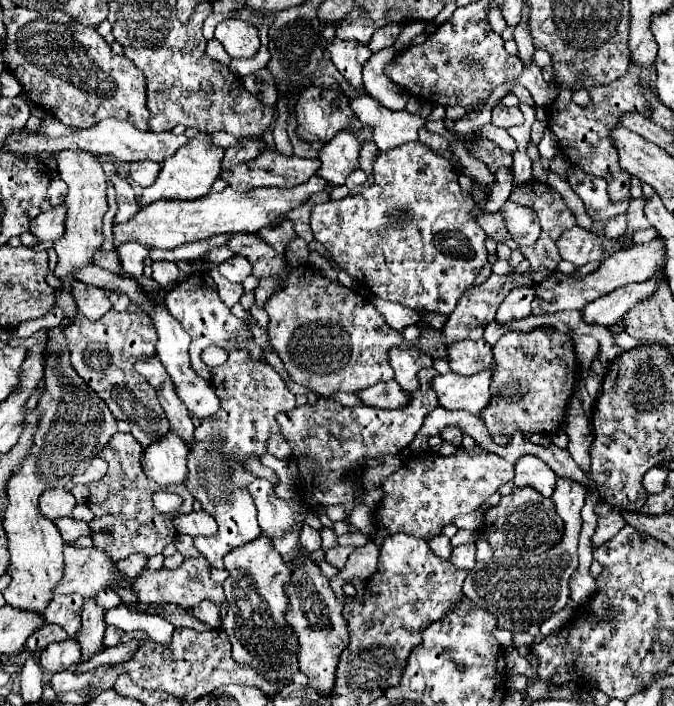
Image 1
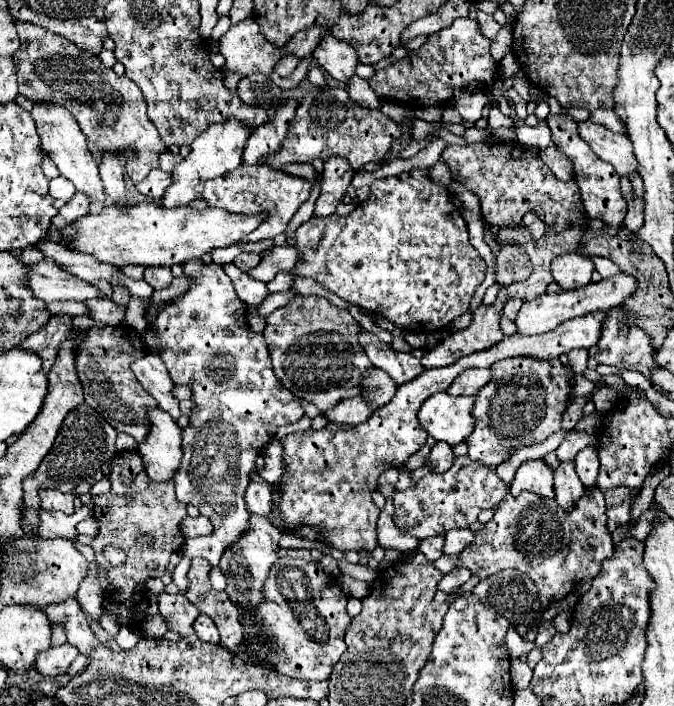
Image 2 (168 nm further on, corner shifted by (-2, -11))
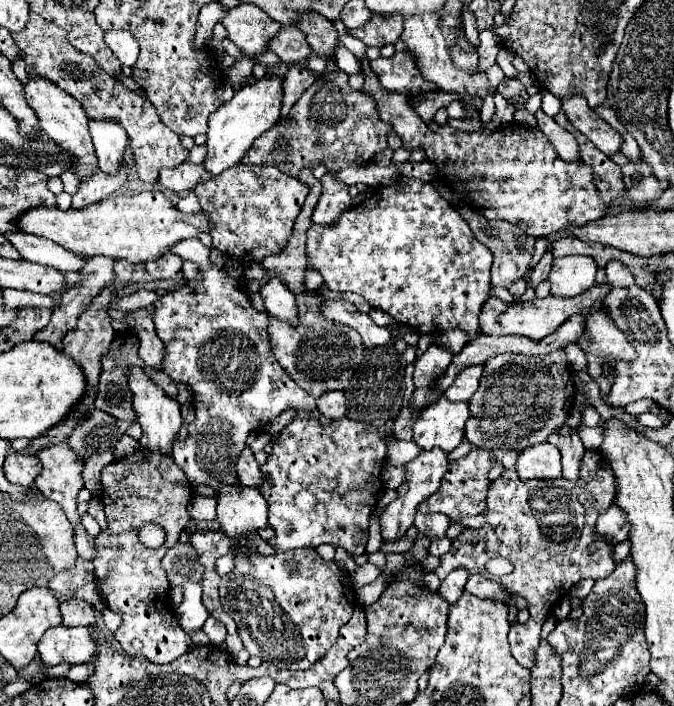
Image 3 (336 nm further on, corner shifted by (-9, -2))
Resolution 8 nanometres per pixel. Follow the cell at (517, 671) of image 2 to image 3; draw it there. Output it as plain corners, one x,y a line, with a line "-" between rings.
587,451
581,463
581,479
577,483
569,483
567,479
531,479
531,481
521,481
515,469
505,469
505,473
495,479
489,487
489,499
487,499
487,521
479,529
467,529
463,531
455,541
449,553
441,557
441,565
435,569
439,579
445,579
449,571
457,567
467,567
469,573
479,573
483,577
493,579
487,571
487,561
495,557
503,557
513,563
513,573
495,577
497,583
501,583
509,593
519,593
521,597
527,599
529,605
529,621
525,625
515,623
513,629
509,631
509,643
511,643
511,653
517,659
519,665
525,669
531,669
535,665
535,651
539,647
539,633
545,617
553,611
553,607
565,599
565,595
571,591
573,585
577,585
581,579
601,579
609,577
615,571
615,561
613,561
613,545
603,541
601,535
595,531
595,523
601,513
605,513
615,499
615,479
611,467
605,463
599,451

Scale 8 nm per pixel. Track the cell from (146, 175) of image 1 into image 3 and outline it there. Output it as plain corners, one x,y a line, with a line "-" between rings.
181,163
177,167
171,169
161,169
159,171
159,183
169,189
169,191
187,191
187,189
195,189
197,183
203,183
211,179
211,175
201,167
201,165
193,165
193,163

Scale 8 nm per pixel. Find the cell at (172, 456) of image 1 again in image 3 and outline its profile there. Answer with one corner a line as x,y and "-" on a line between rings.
131,367
129,387
133,391
133,407
137,411
137,421
143,427
143,435
139,439
141,447
147,447
147,449
151,449
155,453
161,453
161,455
169,455
171,447
173,447
173,443
179,435
179,429
183,425
179,403
175,399
167,397
159,387
155,387
149,381
149,377
143,373
141,367

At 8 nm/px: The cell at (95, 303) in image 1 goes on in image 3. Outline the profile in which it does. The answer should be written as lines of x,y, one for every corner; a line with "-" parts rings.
141,289
141,291
135,291
127,297
121,297
117,301
117,309
121,309
123,313
131,313
131,311
137,311
137,309
143,309
151,303
155,303
159,297
155,291
147,291
147,289

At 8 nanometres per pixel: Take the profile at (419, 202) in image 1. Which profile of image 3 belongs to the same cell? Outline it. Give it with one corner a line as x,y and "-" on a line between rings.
399,175
399,179
393,185
377,189
371,195
369,201
343,211
337,223
333,223
333,225
317,225
317,223
313,223
307,229
307,269
319,271
329,289
333,289
333,291
353,291
353,293
365,297
365,301
371,307
389,313
395,321
399,321
403,325
409,325
417,333
437,333
437,331
447,331
447,329
455,329
455,327
465,329
469,333
469,337
479,333
479,313
481,313
483,303
489,297
489,291
491,291
491,261
493,261
491,251
483,243
479,243
475,239
473,231
469,229
467,221
457,213
457,209
453,209
453,205
447,199
443,199
441,193
431,183
415,179
415,177

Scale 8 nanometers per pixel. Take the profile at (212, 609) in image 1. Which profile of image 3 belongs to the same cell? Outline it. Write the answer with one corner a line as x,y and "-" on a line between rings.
207,617
205,625
203,625
203,631
209,637
209,641
215,643
215,645
221,645
225,641
225,633
227,633
225,625
221,621
217,621
215,617

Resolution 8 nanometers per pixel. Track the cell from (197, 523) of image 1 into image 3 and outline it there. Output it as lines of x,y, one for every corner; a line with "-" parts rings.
193,497
189,503
189,517
195,521
213,521
215,519
215,497

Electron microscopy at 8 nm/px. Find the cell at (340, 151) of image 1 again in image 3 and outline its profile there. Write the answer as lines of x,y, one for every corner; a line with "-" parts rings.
331,171
321,177
321,185
323,185
323,193
313,211
313,221
315,223
333,223
333,219
337,219
337,215
341,215
341,211
351,207
349,187
343,181
339,181

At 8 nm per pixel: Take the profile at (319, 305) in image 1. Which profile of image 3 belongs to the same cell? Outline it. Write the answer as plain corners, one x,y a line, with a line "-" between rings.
305,291
297,295
297,325
289,325
273,315
269,317
269,343
277,363
301,389
309,391
315,399
323,393
343,391
343,387
349,387
365,353
361,335
347,325
331,323
325,319
321,309
321,295
317,295
317,291

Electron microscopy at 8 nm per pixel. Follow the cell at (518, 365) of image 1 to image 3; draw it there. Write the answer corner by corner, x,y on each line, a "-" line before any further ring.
563,349
539,357
515,353
497,355
483,365
479,389
469,399
471,417
465,427
465,439
475,447
515,451
545,443
567,421
573,407
571,393
571,369

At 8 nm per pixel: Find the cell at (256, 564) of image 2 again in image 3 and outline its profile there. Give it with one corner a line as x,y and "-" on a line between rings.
241,485
233,487
233,491
225,491
225,495
217,499
217,519
221,531
235,541
233,553
243,553
245,557
257,553
251,535
269,525
267,503
259,495
259,489

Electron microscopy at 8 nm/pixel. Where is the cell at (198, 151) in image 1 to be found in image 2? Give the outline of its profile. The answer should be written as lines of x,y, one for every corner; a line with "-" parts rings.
226,120
218,124
210,124
206,132
202,132
194,142
192,142
192,152
190,156
180,162
174,172
172,172
172,184
164,193
162,206
164,208
174,208
174,206
186,206
190,200
190,192
196,194
196,200
200,198
200,192
204,188
204,182
210,178
218,178
242,164
242,152
246,148
246,140
250,136
250,128
242,128
240,120

